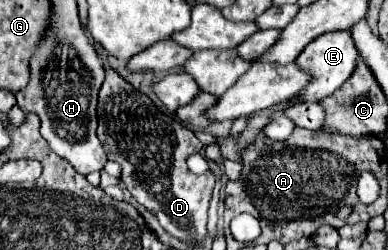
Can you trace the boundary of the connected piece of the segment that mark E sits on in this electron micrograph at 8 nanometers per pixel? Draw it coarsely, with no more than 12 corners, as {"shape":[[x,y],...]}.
{"shape":[[349,30],[309,42],[299,68],[313,82],[293,102],[319,102],[355,70],[359,52]]}

